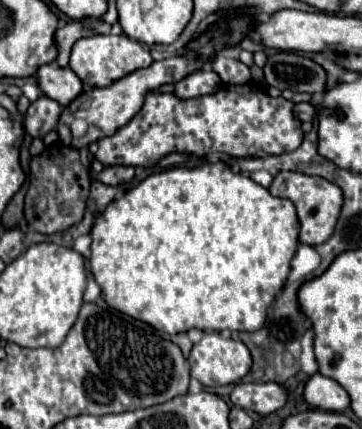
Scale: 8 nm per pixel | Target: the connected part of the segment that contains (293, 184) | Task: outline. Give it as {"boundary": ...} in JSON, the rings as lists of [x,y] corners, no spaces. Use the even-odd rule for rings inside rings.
{"boundary":[[[280,171],[270,185],[270,193],[276,197],[290,199],[294,203],[298,219],[300,219],[300,243],[316,247],[316,245],[328,241],[328,237],[332,235],[334,225],[338,221],[342,203],[344,203],[340,187],[336,187],[334,183],[330,183],[322,177],[312,177],[312,175],[304,175],[304,173],[296,173],[296,171]]]}

